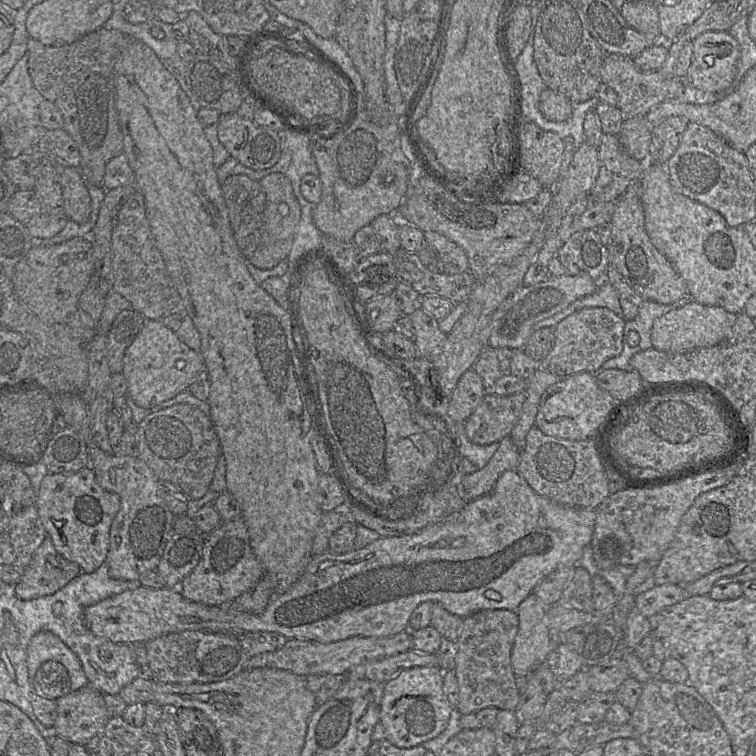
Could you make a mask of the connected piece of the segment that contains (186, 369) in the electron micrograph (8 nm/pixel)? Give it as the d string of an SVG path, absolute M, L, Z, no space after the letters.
M146 319L126 349L123 360L122 373L127 382L128 397L149 410L188 389L204 365L202 354L188 347L169 327L157 320Z

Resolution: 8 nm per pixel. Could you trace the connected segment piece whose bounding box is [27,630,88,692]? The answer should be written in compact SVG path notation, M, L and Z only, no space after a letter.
M43 630L31 638L27 647L28 676L33 688L38 668L48 660L58 660L68 669L71 678L71 692L88 684L77 655L54 633Z

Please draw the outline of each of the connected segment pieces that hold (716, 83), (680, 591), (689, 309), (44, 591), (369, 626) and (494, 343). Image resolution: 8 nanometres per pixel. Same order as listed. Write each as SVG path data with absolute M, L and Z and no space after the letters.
M709 30L693 41L694 53L687 75L705 91L724 91L734 83L740 45L729 30Z
M656 585L636 596L635 607L646 617L651 617L661 610L691 597L684 585Z
M693 300L657 318L652 326L651 342L655 349L667 353L687 353L713 347L731 337L737 316L721 307L707 306Z
M47 535L17 583L15 594L25 601L52 595L81 572L76 563L57 552Z
M508 470L501 474L493 489L488 494L467 502L463 509L451 514L441 522L429 525L410 535L380 537L364 548L353 549L345 554L335 554L327 550L322 554L313 556L301 576L284 593L274 594L266 609L260 614L243 613L240 615L231 615L225 612L224 606L210 606L186 599L179 589L153 589L138 586L135 589L127 590L86 607L84 609L84 619L86 626L96 636L107 638L114 643L124 644L146 644L157 637L186 630L228 633L232 635L260 631L277 632L288 639L305 639L320 643L337 642L353 636L388 637L408 630L409 618L412 612L419 604L426 601L438 603L448 612L462 618L484 610L508 609L517 611L520 604L533 593L535 587L552 571L563 566L579 565L583 556L584 547L588 545L592 539L595 522L595 509L568 507L556 503L538 494L520 475L519 471Z
M579 273L547 277L544 281L533 285L523 284L508 296L492 314L487 346L495 349L502 347L523 349L537 322L562 311L575 300L593 294L598 289L598 282L599 280L593 279L588 274Z

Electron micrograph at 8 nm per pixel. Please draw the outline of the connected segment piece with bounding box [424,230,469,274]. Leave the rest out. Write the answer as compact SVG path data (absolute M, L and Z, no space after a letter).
M424 231L425 244L431 247L437 256L437 271L446 274L457 274L469 270L468 256L465 251L446 236L435 231Z

